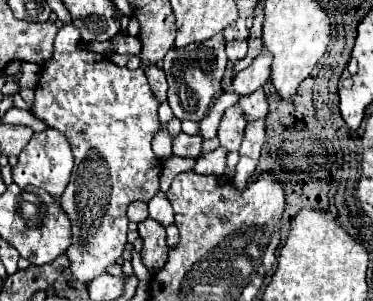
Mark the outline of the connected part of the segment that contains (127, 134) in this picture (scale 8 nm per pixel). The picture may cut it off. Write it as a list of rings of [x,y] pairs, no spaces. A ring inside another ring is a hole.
[[[72,24],[58,30],[52,60],[44,68],[36,86],[34,114],[50,128],[66,134],[68,142],[72,142],[76,162],[70,182],[60,196],[60,206],[72,222],[72,246],[66,250],[66,256],[70,260],[72,276],[82,284],[90,284],[96,276],[104,274],[106,268],[114,266],[122,256],[128,232],[126,206],[134,200],[148,202],[160,188],[158,178],[162,162],[152,152],[152,140],[162,128],[158,120],[158,106],[160,102],[154,98],[142,68],[128,70],[104,58],[102,54],[90,52],[80,42],[80,32]]]

